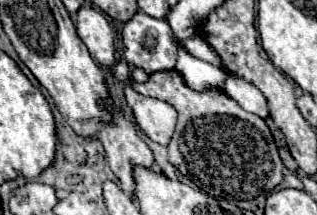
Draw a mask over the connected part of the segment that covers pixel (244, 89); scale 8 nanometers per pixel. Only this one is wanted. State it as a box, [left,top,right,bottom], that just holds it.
[224,71,270,119]

